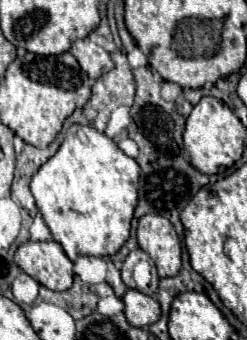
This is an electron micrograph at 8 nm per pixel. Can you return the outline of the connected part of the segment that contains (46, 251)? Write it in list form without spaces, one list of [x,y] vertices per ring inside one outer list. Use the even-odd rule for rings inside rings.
[[[28,240],[16,250],[16,264],[34,280],[50,290],[68,290],[72,286],[72,262],[62,246],[54,240],[34,242]]]

